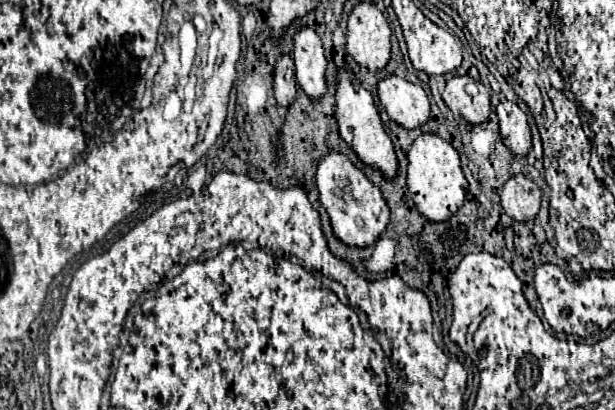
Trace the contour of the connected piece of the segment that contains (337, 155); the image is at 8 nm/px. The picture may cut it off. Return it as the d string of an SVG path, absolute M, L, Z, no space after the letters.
M328 152L320 158L318 162L318 172L316 172L316 184L320 192L320 202L326 208L332 230L334 234L348 246L368 246L378 240L378 236L384 232L388 218L390 218L390 208L380 192L368 176L352 164L352 160L342 154L342 152Z

